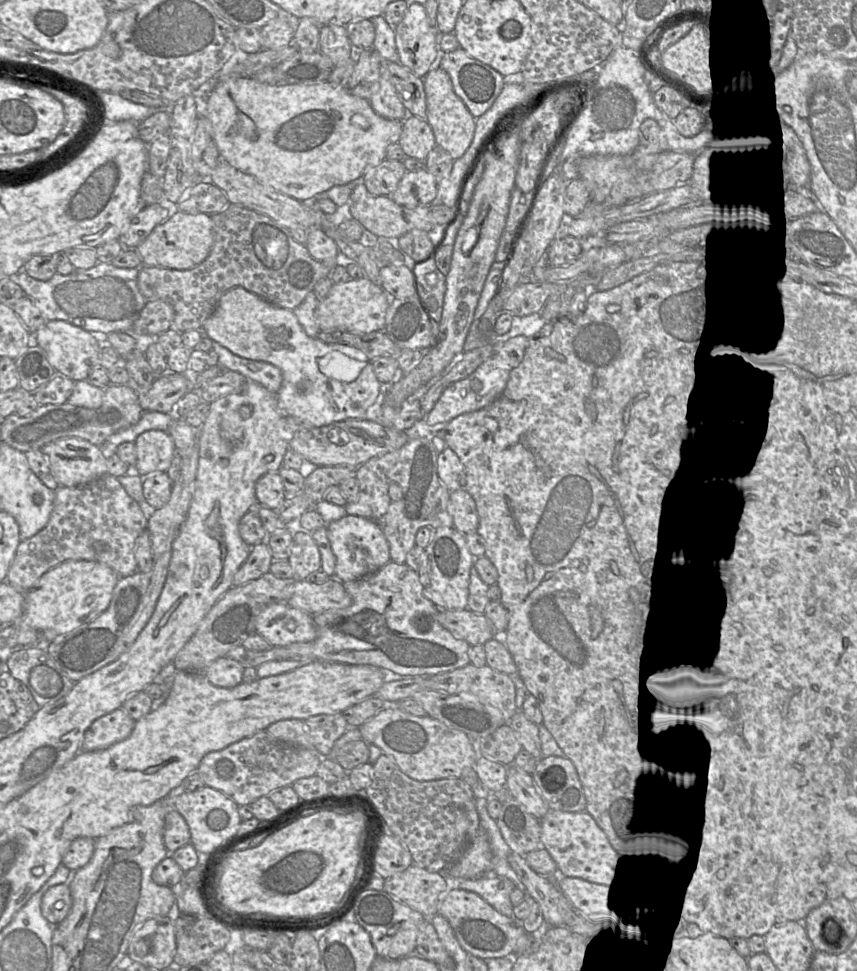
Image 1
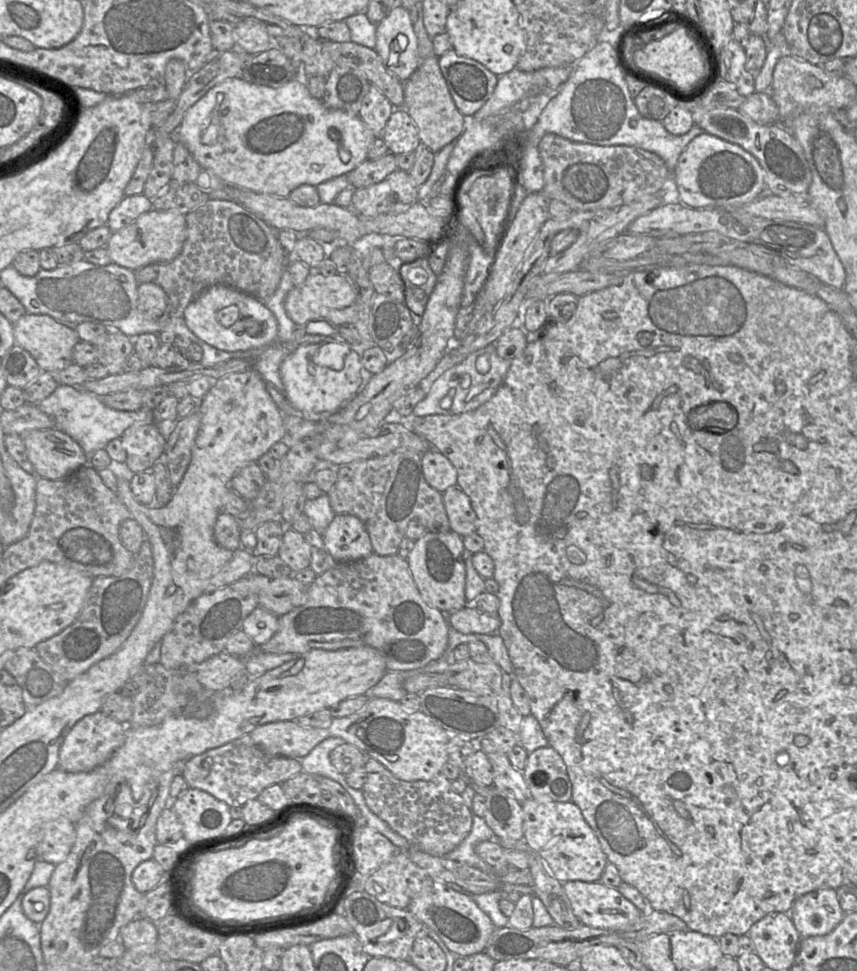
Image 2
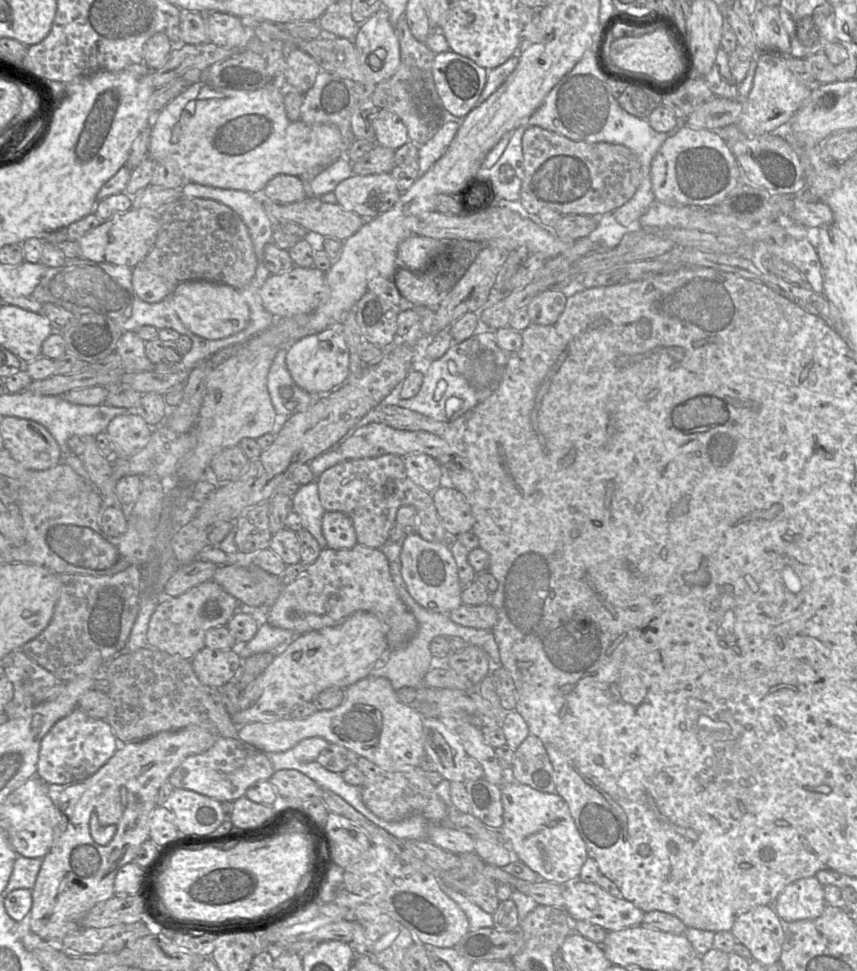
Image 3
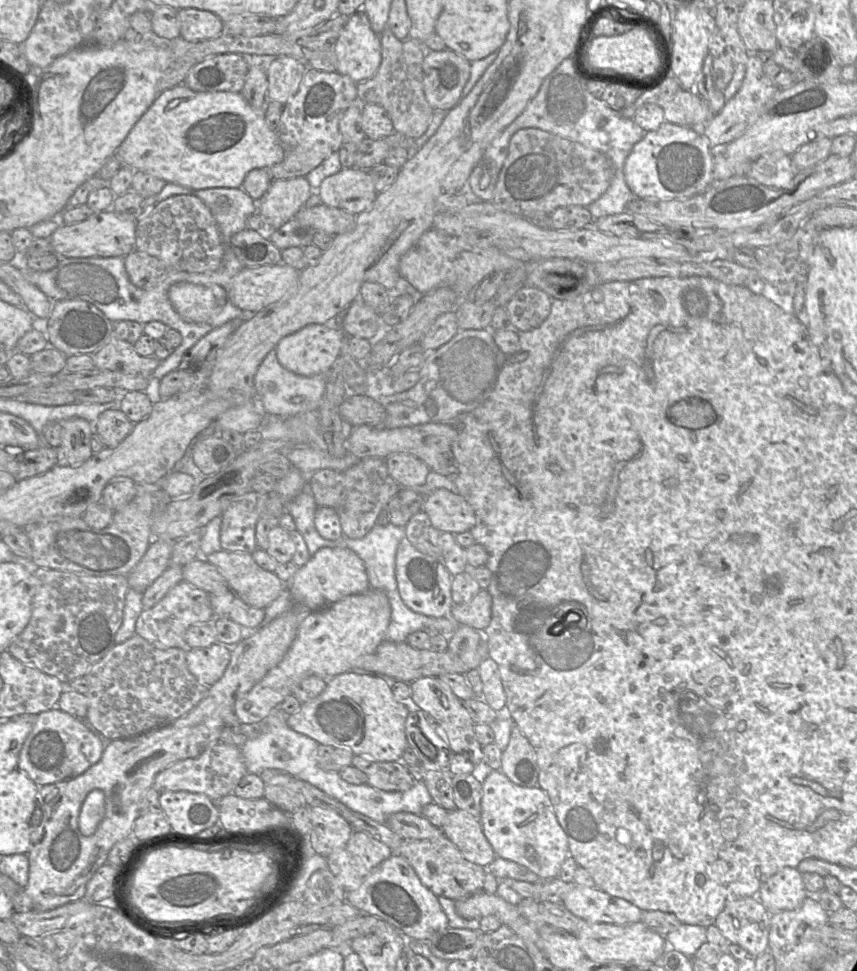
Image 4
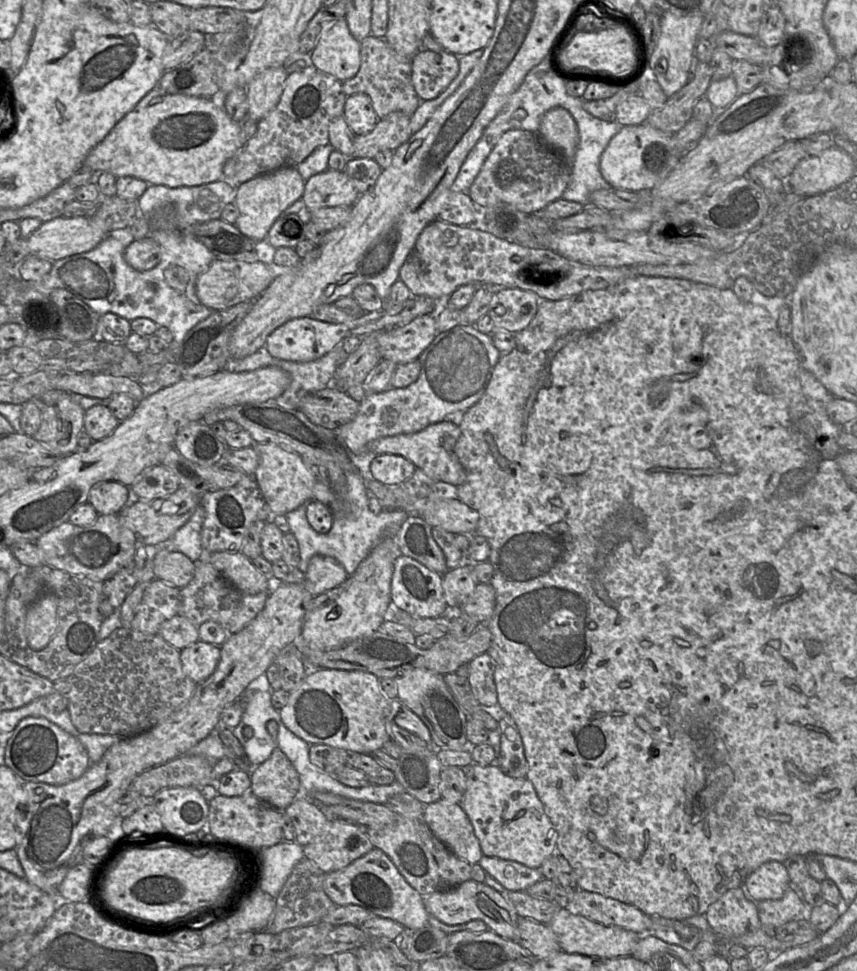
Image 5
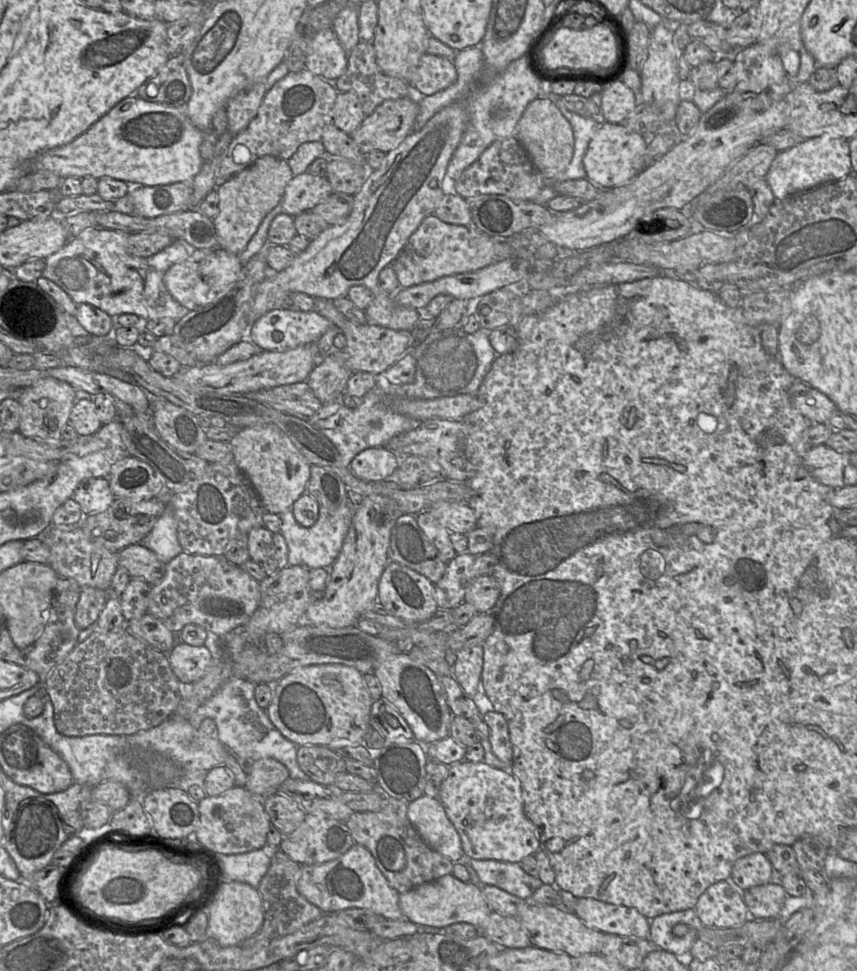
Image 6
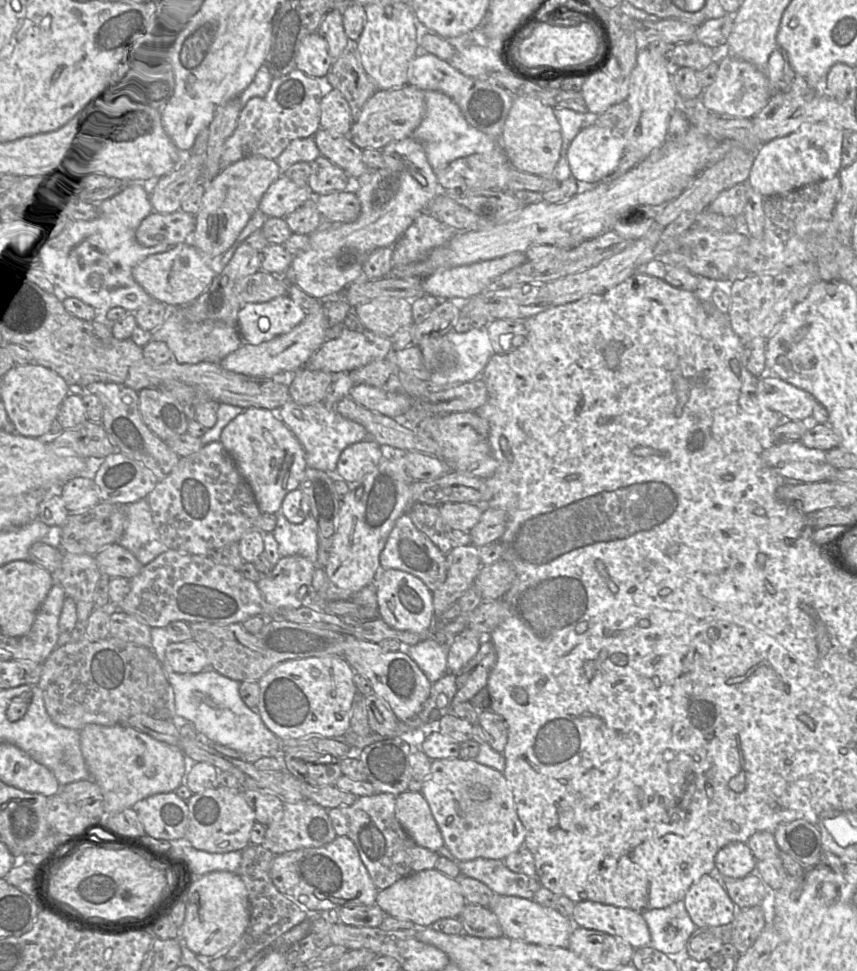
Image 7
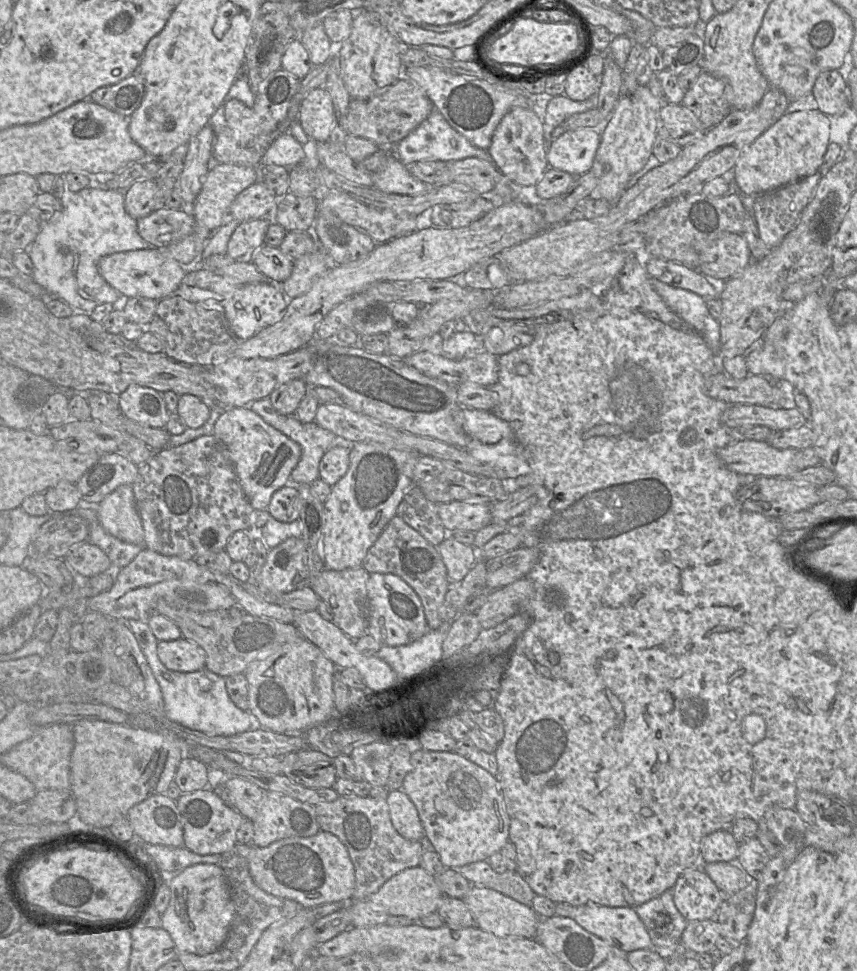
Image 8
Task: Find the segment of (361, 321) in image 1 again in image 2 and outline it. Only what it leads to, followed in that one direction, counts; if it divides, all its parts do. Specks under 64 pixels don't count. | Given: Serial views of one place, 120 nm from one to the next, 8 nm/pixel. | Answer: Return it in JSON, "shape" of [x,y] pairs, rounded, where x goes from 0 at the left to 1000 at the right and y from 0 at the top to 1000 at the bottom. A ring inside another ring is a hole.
{"shape":[[[371,278],[363,279],[354,292],[337,300],[331,317],[348,336],[358,335],[365,330],[386,331],[393,336],[412,335],[418,329],[417,302],[408,288],[394,281],[378,284]]]}

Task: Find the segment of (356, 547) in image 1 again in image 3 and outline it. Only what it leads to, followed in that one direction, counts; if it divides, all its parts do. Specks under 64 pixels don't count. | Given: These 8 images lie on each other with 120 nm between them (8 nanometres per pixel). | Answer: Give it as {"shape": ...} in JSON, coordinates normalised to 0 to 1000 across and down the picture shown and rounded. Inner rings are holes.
{"shape":[[[380,526],[376,533],[376,549],[382,564],[408,565],[417,560],[417,553],[408,533],[399,527]]]}

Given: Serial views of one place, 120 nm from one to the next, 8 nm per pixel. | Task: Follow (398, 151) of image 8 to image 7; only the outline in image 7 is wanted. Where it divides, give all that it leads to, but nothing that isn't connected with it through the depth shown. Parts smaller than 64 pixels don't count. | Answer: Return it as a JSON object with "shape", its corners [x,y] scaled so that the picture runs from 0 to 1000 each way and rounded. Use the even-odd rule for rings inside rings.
{"shape":[[[496,94],[495,99],[496,118],[480,141],[492,148],[498,165],[506,175],[515,175],[537,163],[572,157],[579,151],[580,146],[575,142],[546,128],[533,107],[520,97]]]}

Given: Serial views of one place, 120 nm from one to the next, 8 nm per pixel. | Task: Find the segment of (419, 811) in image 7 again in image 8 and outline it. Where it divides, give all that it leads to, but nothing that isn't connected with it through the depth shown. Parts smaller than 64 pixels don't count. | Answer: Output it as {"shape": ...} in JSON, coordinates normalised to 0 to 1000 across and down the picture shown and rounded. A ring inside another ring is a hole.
{"shape":[[[457,814],[450,821],[456,847],[462,856],[480,866],[497,864],[496,854],[487,832],[469,814]]]}

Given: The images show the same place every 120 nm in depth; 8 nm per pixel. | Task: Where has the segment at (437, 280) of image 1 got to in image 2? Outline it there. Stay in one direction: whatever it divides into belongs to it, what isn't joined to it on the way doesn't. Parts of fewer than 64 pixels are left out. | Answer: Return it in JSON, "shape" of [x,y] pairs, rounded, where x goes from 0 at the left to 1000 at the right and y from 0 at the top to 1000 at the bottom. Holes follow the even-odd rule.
{"shape":[[[499,265],[467,272],[466,282],[473,294],[474,315],[482,322],[492,325],[511,288],[501,273]]]}

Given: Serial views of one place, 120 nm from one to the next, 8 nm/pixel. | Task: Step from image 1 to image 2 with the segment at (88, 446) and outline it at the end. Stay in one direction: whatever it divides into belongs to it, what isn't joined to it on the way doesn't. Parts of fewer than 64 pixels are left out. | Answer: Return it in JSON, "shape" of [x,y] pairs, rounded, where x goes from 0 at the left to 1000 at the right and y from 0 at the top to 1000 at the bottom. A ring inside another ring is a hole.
{"shape":[[[65,441],[35,443],[25,452],[43,491],[70,494],[104,478],[91,456]]]}

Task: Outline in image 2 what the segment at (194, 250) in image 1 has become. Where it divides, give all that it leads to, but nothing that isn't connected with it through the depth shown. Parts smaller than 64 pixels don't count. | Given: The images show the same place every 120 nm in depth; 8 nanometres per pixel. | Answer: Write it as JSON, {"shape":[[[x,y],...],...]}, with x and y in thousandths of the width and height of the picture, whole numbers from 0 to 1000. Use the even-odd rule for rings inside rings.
{"shape":[[[177,215],[130,241],[124,253],[131,271],[156,280],[180,271],[197,270],[209,263],[218,243],[216,220]]]}

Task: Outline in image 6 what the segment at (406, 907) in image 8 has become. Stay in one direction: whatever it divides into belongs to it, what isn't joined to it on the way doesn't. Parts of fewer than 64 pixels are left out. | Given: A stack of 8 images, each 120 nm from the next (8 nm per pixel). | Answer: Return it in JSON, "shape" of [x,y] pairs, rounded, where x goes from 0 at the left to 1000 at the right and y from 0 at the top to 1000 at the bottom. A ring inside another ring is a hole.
{"shape":[[[522,900],[506,907],[491,910],[466,923],[466,933],[474,947],[488,953],[518,956],[523,953],[545,950],[560,958],[574,940],[562,916],[551,908],[540,908]]]}

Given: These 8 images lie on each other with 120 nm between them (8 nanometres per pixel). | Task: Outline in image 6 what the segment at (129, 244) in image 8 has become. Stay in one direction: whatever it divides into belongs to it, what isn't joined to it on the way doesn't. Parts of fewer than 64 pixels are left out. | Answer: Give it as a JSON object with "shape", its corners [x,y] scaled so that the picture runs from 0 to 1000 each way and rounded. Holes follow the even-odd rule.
{"shape":[[[119,234],[102,235],[89,244],[82,245],[70,257],[53,267],[54,275],[49,284],[70,295],[90,314],[96,312],[109,314],[130,326],[156,323],[169,330],[197,327],[203,337],[221,321],[221,318],[200,305],[191,292],[191,284],[201,273],[217,268],[229,255],[215,247],[203,246],[196,254],[177,264],[160,265],[151,260],[149,241]]]}

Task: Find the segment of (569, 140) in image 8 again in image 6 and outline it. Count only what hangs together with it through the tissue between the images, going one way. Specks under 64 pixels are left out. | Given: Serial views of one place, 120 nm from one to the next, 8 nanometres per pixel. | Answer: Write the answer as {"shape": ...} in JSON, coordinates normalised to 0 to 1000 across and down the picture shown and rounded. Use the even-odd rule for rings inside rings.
{"shape":[[[704,126],[692,138],[680,163],[684,184],[702,197],[730,191],[755,172],[754,151],[749,138],[725,127]]]}

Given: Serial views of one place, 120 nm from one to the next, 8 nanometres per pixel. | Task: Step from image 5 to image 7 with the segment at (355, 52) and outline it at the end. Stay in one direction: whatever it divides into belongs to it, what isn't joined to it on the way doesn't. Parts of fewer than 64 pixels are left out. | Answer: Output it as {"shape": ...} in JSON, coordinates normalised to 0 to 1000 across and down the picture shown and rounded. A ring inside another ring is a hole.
{"shape":[[[371,34],[356,38],[348,48],[345,71],[355,76],[375,81],[380,79],[390,65],[380,41]]]}

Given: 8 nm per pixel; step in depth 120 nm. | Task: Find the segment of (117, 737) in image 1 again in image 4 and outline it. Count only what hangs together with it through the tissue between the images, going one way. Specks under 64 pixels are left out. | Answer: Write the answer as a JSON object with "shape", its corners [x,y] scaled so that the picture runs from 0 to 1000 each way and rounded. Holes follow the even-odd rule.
{"shape":[[[64,728],[46,734],[22,775],[20,791],[44,809],[86,801],[112,787],[123,770],[123,762],[99,740],[92,740]]]}

